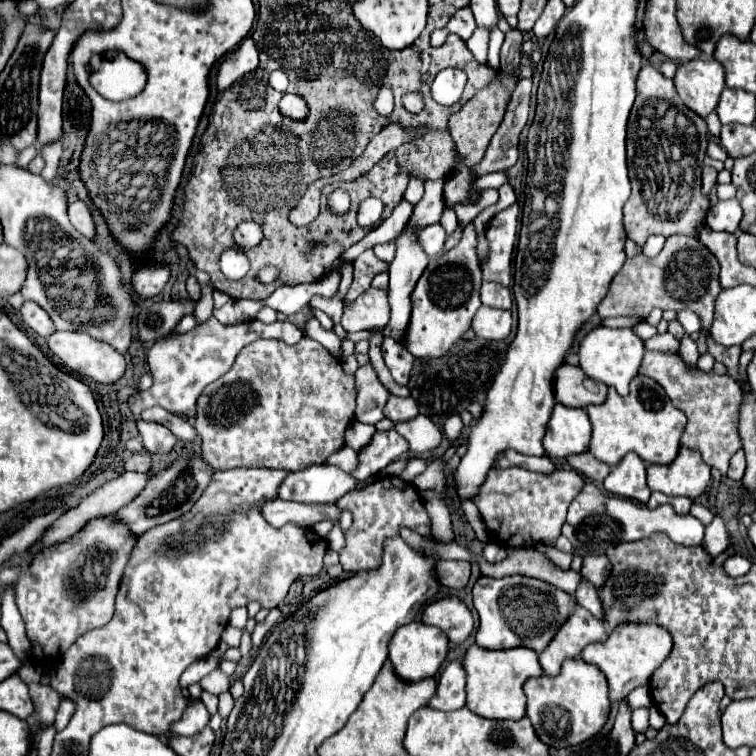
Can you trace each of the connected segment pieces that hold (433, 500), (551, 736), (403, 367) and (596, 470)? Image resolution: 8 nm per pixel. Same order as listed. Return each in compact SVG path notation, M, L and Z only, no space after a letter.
M420 492L420 496L426 500L426 510L432 518L432 534L436 540L452 542L454 540L454 524L448 508L434 492Z
M582 658L564 660L558 676L542 674L538 678L528 678L524 684L524 694L526 714L532 720L538 738L556 750L592 738L608 720L610 700L606 676L602 676L598 666L586 664Z
M384 338L382 342L382 356L388 370L392 372L392 378L400 384L408 384L410 372L414 368L414 356L402 344L390 338Z
M590 452L566 456L566 462L568 462L578 474L582 474L584 478L588 478L588 480L592 480L592 482L602 482L602 480L608 476L608 472L610 472L610 466L608 466L608 464L602 464L600 460L596 460Z

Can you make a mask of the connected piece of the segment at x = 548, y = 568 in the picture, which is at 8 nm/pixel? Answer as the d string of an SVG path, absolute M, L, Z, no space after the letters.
M508 548L508 556L498 562L498 564L480 564L482 574L488 576L510 576L510 574L526 574L532 578L540 578L546 580L548 584L564 590L566 594L576 594L578 584L582 582L580 574L576 574L574 570L560 570L556 564L552 564L546 556L538 554L538 552L530 552L530 550L512 550Z

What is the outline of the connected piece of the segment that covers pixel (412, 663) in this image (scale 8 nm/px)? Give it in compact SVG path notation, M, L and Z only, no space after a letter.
M410 622L410 624L404 624L402 628L398 628L398 632L394 632L394 636L388 642L388 650L390 650L388 658L392 660L392 666L398 672L398 676L402 676L404 680L410 680L410 682L418 682L418 680L422 680L426 676L434 676L438 672L438 668L444 662L446 652L448 652L448 640L440 628L434 628L434 626L428 626L422 622Z

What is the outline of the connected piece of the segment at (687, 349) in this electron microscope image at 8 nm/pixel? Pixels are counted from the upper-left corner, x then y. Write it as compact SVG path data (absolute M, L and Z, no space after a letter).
M684 336L684 340L680 342L680 350L678 350L680 358L686 362L686 366L690 370L696 370L696 362L698 362L698 350L696 350L696 342L690 340L690 336Z

